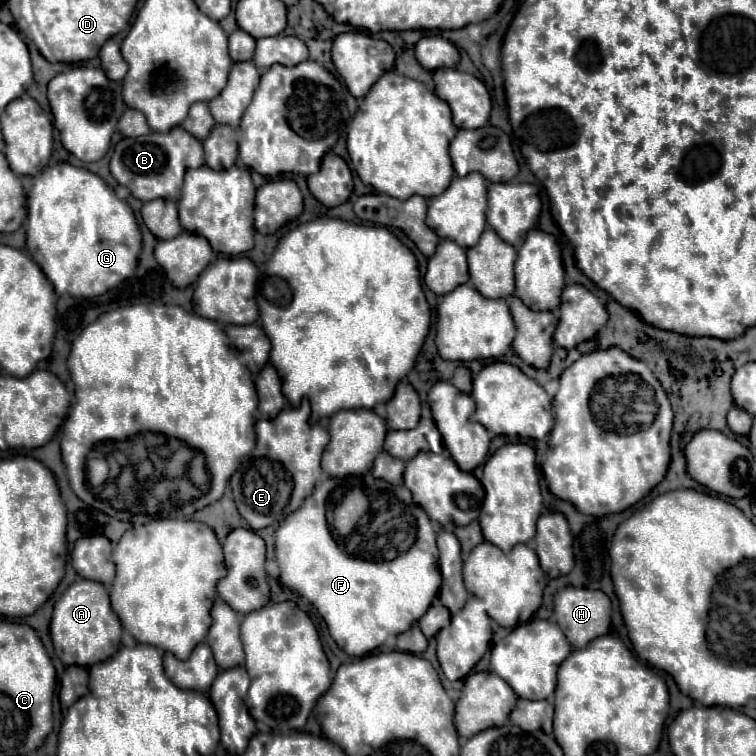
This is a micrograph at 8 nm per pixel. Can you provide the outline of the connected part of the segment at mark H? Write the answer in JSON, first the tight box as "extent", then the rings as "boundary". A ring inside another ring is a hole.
{"extent":[555,586,611,648],"boundary":[[[567,586],[555,594],[555,620],[573,648],[585,648],[595,636],[609,632],[611,600],[601,590]]]}

